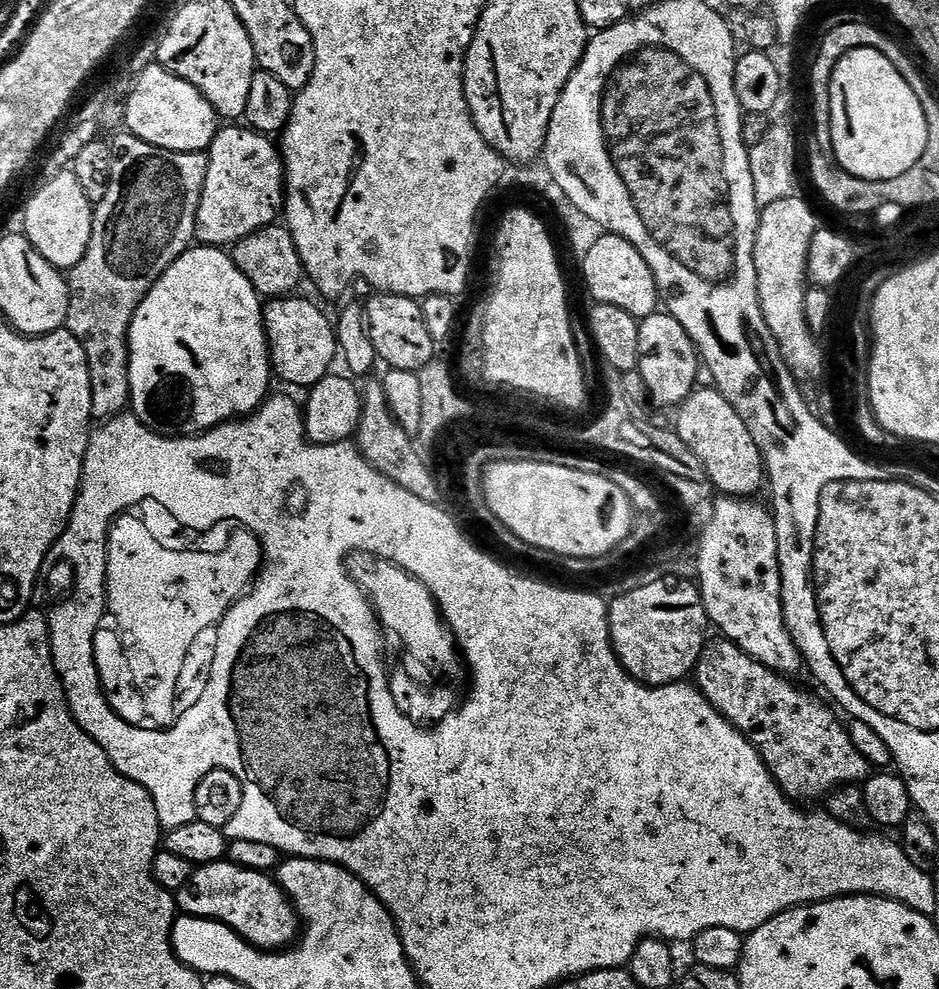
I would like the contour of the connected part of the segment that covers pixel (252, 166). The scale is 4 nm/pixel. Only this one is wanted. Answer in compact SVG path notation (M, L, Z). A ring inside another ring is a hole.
M224 126L219 129L208 148L208 173L204 189L200 195L200 205L196 215L194 235L204 246L231 246L242 238L254 234L263 228L271 228L281 219L284 210L286 179L284 176L284 158L279 147L271 144L269 137L251 127Z

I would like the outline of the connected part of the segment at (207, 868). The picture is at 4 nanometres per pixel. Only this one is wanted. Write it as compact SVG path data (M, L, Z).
M231 862L206 864L193 871L190 882L175 897L177 909L183 915L222 922L256 948L283 950L298 936L298 913L283 888L266 872L255 872Z

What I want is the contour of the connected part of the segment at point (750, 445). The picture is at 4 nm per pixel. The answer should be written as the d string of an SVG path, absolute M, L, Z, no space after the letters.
M712 386L707 387L693 391L692 395L679 405L677 412L680 413L676 416L674 431L680 435L680 440L686 442L686 446L702 462L704 475L710 481L711 487L715 490L717 488L717 493L741 498L755 497L756 491L762 486L765 487L766 484L762 454L756 443L750 438L744 439L745 441L712 440L708 444L708 419L711 416L720 416L723 412L732 418L736 416L736 411L719 390Z

